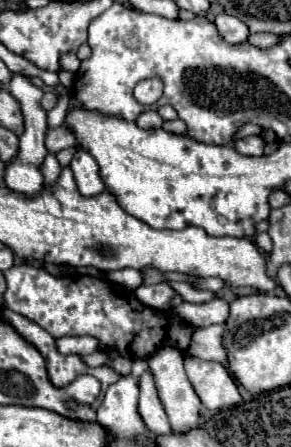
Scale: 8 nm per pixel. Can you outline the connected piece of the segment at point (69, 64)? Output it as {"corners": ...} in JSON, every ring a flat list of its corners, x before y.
{"corners":[[67,53,60,59,61,70,76,73,80,67,80,60,75,53]]}

